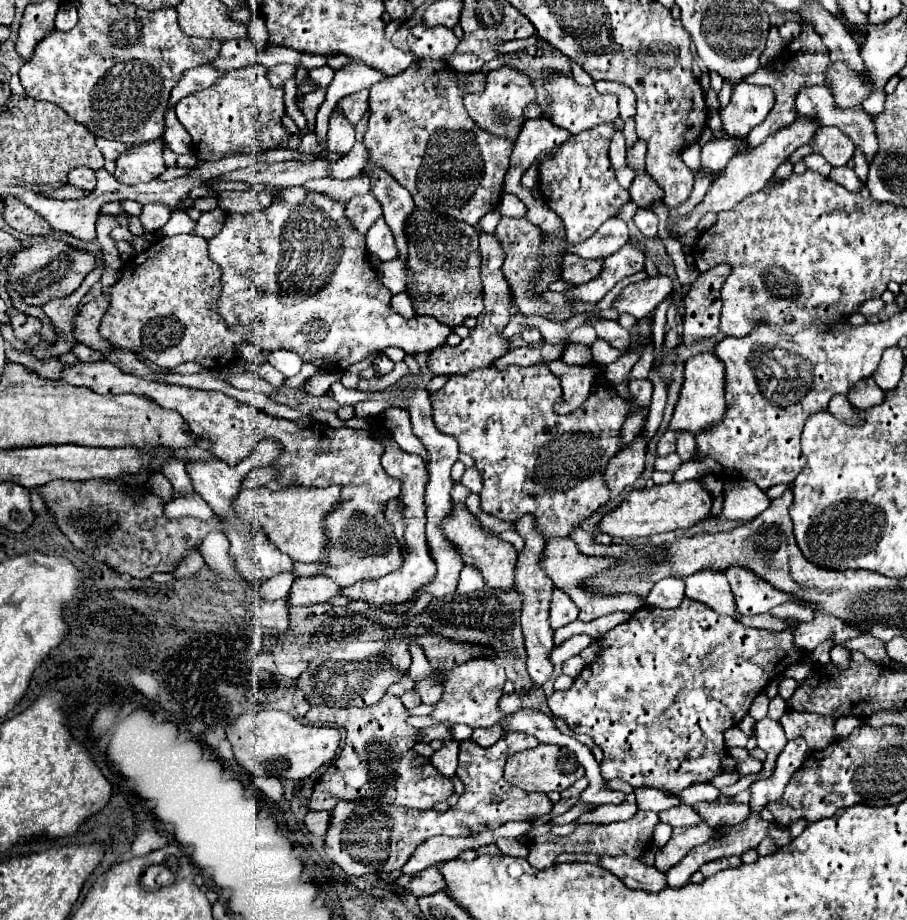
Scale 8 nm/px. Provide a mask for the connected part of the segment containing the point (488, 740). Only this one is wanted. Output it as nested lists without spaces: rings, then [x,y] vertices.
[[[494,726],[492,730],[490,730],[490,728],[488,728],[488,730],[474,730],[472,736],[470,736],[470,740],[476,742],[476,744],[480,744],[482,748],[488,748],[488,746],[492,746],[502,734],[504,734],[502,726]]]

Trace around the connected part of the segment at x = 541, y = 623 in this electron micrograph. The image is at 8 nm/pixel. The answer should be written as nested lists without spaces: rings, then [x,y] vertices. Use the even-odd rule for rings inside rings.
[[[532,514],[522,516],[516,522],[516,532],[526,540],[526,546],[518,554],[518,562],[516,562],[516,586],[518,586],[518,592],[524,594],[522,630],[524,630],[524,642],[526,642],[526,652],[528,652],[526,668],[532,682],[536,686],[542,686],[552,676],[552,668],[554,668],[550,662],[550,652],[554,650],[554,644],[552,644],[554,630],[550,628],[550,622],[548,622],[548,608],[550,608],[550,596],[552,596],[552,590],[548,586],[552,586],[552,580],[548,580],[548,574],[544,572],[544,568],[540,568],[540,556],[544,552],[546,542],[540,538],[540,532],[534,526]]]

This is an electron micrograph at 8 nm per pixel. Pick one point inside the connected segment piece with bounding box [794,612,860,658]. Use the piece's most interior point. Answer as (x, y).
(806, 636)

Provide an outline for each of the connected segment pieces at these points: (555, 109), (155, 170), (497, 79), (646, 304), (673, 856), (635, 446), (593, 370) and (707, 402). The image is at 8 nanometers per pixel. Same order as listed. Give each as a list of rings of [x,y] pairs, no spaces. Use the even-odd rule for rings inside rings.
[[[546,74],[546,90],[548,90],[548,108],[550,108],[550,120],[566,128],[570,134],[580,134],[584,130],[590,130],[598,124],[612,124],[618,118],[618,98],[614,94],[600,94],[594,86],[586,88],[580,86],[574,78],[556,74]]]
[[[154,140],[148,144],[140,144],[136,150],[120,156],[116,160],[114,178],[120,184],[140,184],[158,178],[166,170],[162,158],[162,140]]]
[[[502,66],[498,70],[492,70],[488,74],[488,84],[486,84],[486,90],[482,94],[470,94],[470,92],[464,94],[464,108],[466,108],[468,116],[476,122],[476,126],[484,128],[492,136],[508,138],[512,142],[518,140],[518,134],[520,134],[520,130],[522,130],[524,122],[526,122],[524,108],[528,104],[538,104],[532,80],[524,72],[520,72],[516,68],[510,68],[510,66]],[[494,110],[504,112],[506,122],[498,122],[496,116],[494,116]]]
[[[666,274],[656,278],[646,278],[644,282],[628,284],[616,298],[612,308],[618,314],[628,312],[640,320],[648,316],[670,292],[672,292],[672,280]]]
[[[708,824],[698,826],[686,826],[686,828],[674,828],[670,842],[656,854],[654,866],[662,872],[678,864],[680,858],[684,858],[692,848],[704,844],[712,836],[712,828]]]
[[[638,436],[628,448],[616,452],[612,462],[606,464],[604,482],[608,484],[610,500],[614,500],[620,492],[630,488],[644,472],[644,448],[644,438]]]
[[[562,360],[554,362],[544,362],[554,376],[560,378],[562,392],[564,392],[564,402],[560,406],[554,406],[558,414],[570,414],[578,410],[584,400],[590,396],[590,388],[594,380],[602,374],[604,364],[592,362],[590,366],[568,366]]]
[[[698,354],[686,362],[686,378],[680,392],[680,400],[676,404],[672,422],[664,436],[658,442],[658,456],[668,456],[676,452],[676,434],[688,432],[692,436],[700,432],[708,432],[708,428],[716,426],[726,412],[726,400],[724,400],[724,364],[714,354]]]

